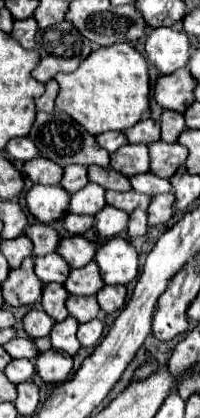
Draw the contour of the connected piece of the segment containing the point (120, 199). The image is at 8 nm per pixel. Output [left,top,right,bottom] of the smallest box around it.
[106,191,150,213]

